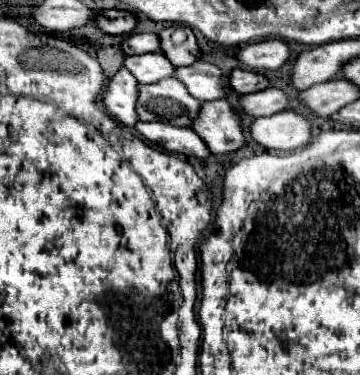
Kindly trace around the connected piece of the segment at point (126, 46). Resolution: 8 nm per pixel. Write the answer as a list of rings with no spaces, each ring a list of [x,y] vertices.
[[[131,32],[123,38],[121,42],[121,50],[127,56],[133,54],[145,54],[145,52],[157,52],[159,50],[159,42],[157,42],[157,34],[145,34],[145,32]]]

